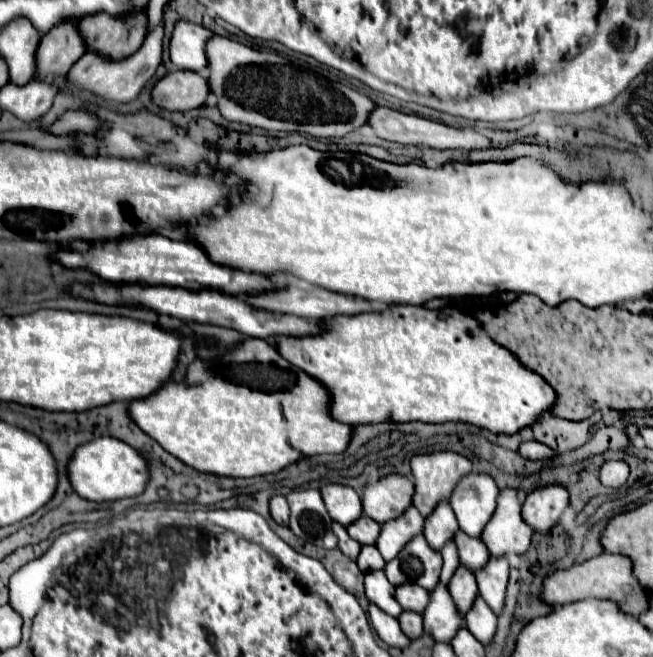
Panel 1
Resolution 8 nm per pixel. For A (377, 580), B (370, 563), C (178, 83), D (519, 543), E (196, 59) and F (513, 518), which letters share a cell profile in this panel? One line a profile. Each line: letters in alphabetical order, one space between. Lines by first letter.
A
B
C
D F
E

